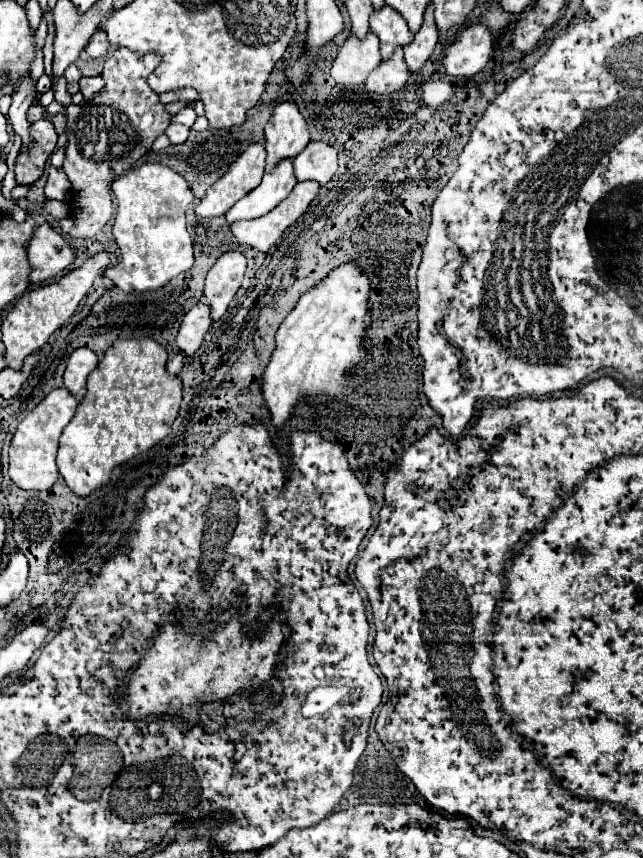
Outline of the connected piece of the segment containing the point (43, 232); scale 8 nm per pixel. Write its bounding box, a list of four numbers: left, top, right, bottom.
[26,223,74,283]

